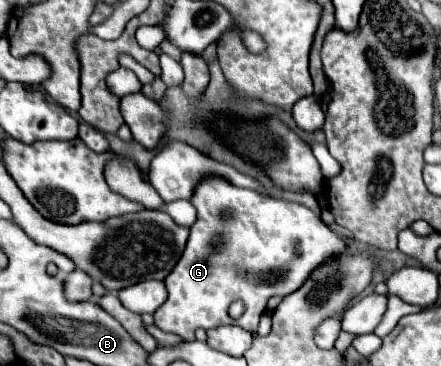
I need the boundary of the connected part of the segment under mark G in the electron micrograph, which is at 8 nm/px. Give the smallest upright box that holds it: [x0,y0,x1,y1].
[155,177,347,341]

